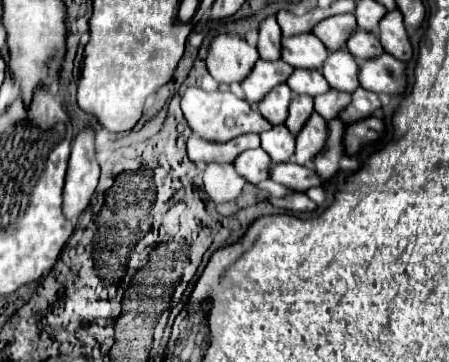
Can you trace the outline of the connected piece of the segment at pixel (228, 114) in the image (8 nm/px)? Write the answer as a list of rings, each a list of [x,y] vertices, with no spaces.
[[[218,84],[219,90],[216,91],[204,91],[204,88],[197,86],[188,87],[182,97],[184,117],[194,133],[198,133],[206,141],[224,143],[242,133],[262,133],[272,127],[256,109],[252,109],[252,105],[248,101],[238,99],[230,90],[230,85]]]

